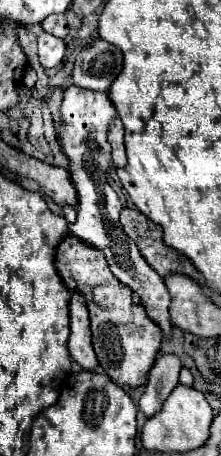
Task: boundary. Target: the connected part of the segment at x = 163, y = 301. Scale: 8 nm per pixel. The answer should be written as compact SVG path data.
M76 84L64 90L62 98L62 126L60 126L60 146L64 148L64 154L70 158L70 174L72 182L78 192L78 220L70 226L70 234L82 238L84 242L96 246L104 252L112 274L126 284L134 294L138 294L140 304L144 306L148 318L160 326L164 338L172 338L174 324L170 322L170 294L164 284L164 278L158 276L142 258L138 246L124 234L118 214L122 210L122 202L116 196L116 192L106 182L106 170L112 164L112 150L106 140L108 136L108 124L116 118L116 108L112 100L108 98L108 92L96 92L96 90L84 90Z

